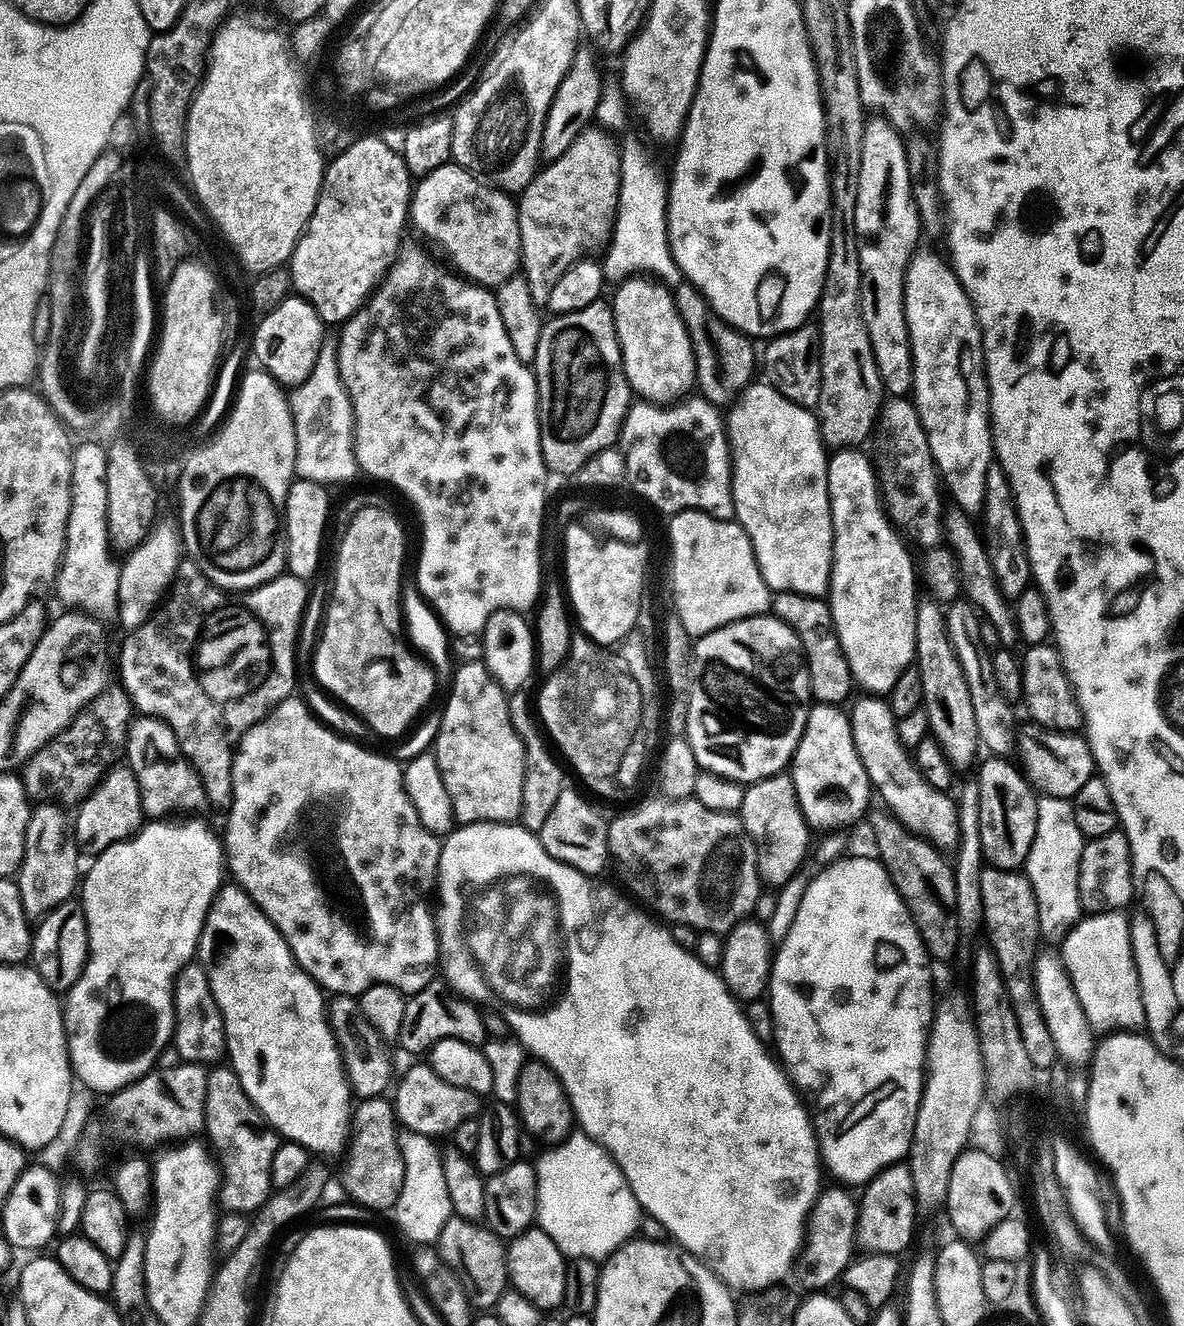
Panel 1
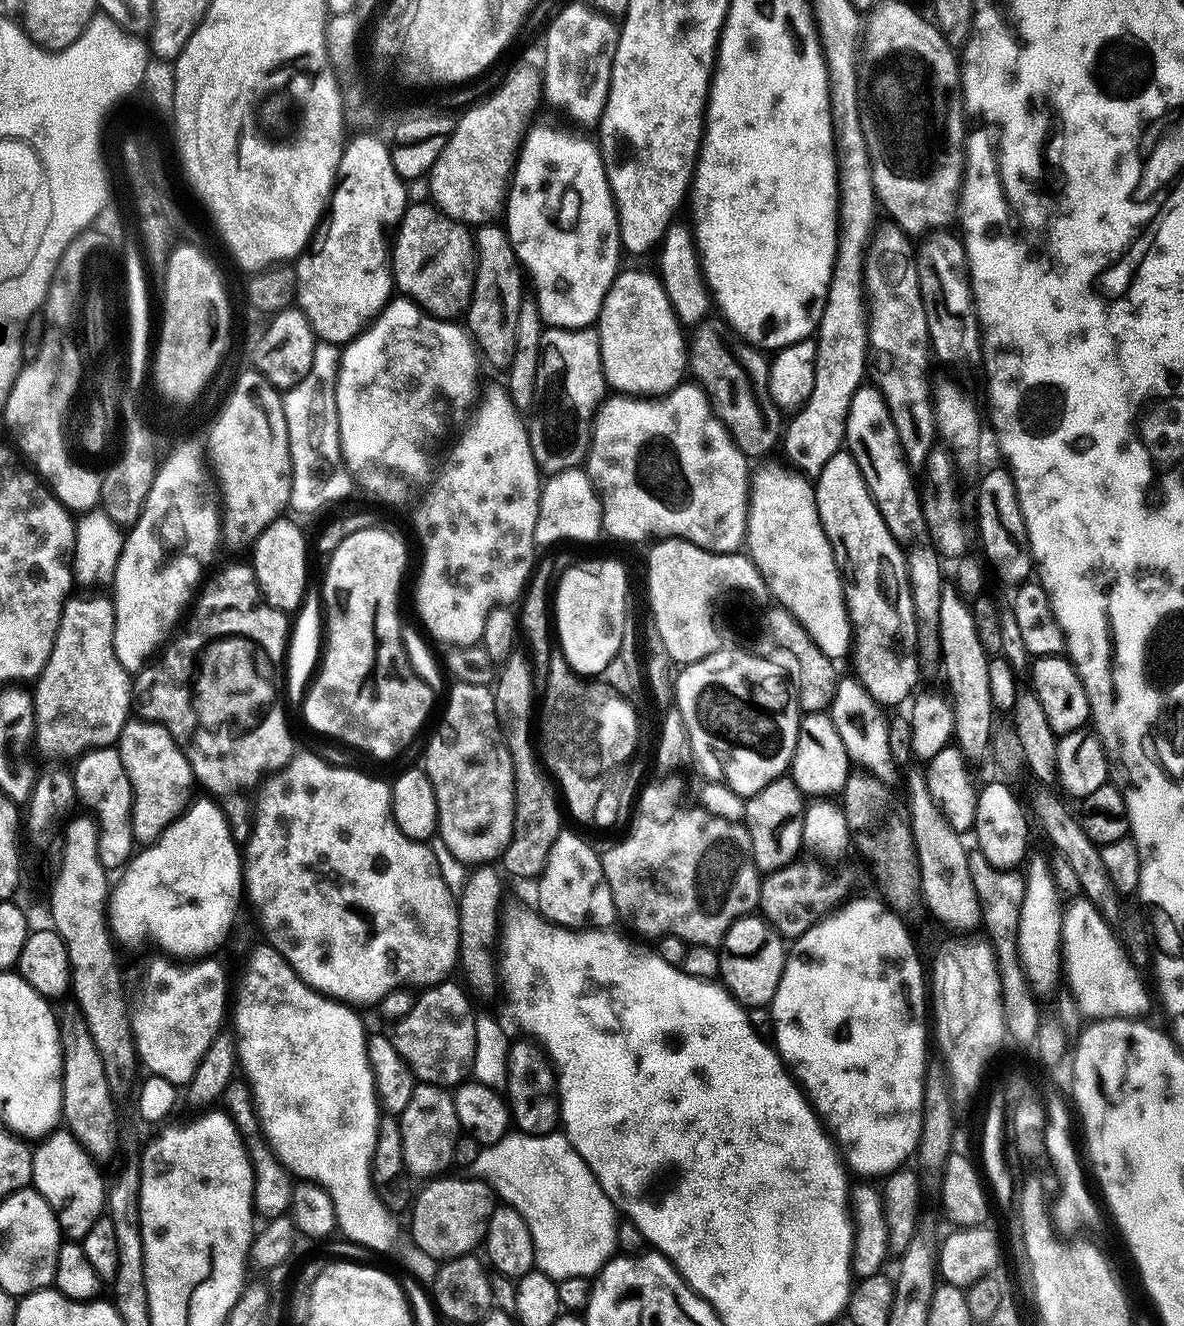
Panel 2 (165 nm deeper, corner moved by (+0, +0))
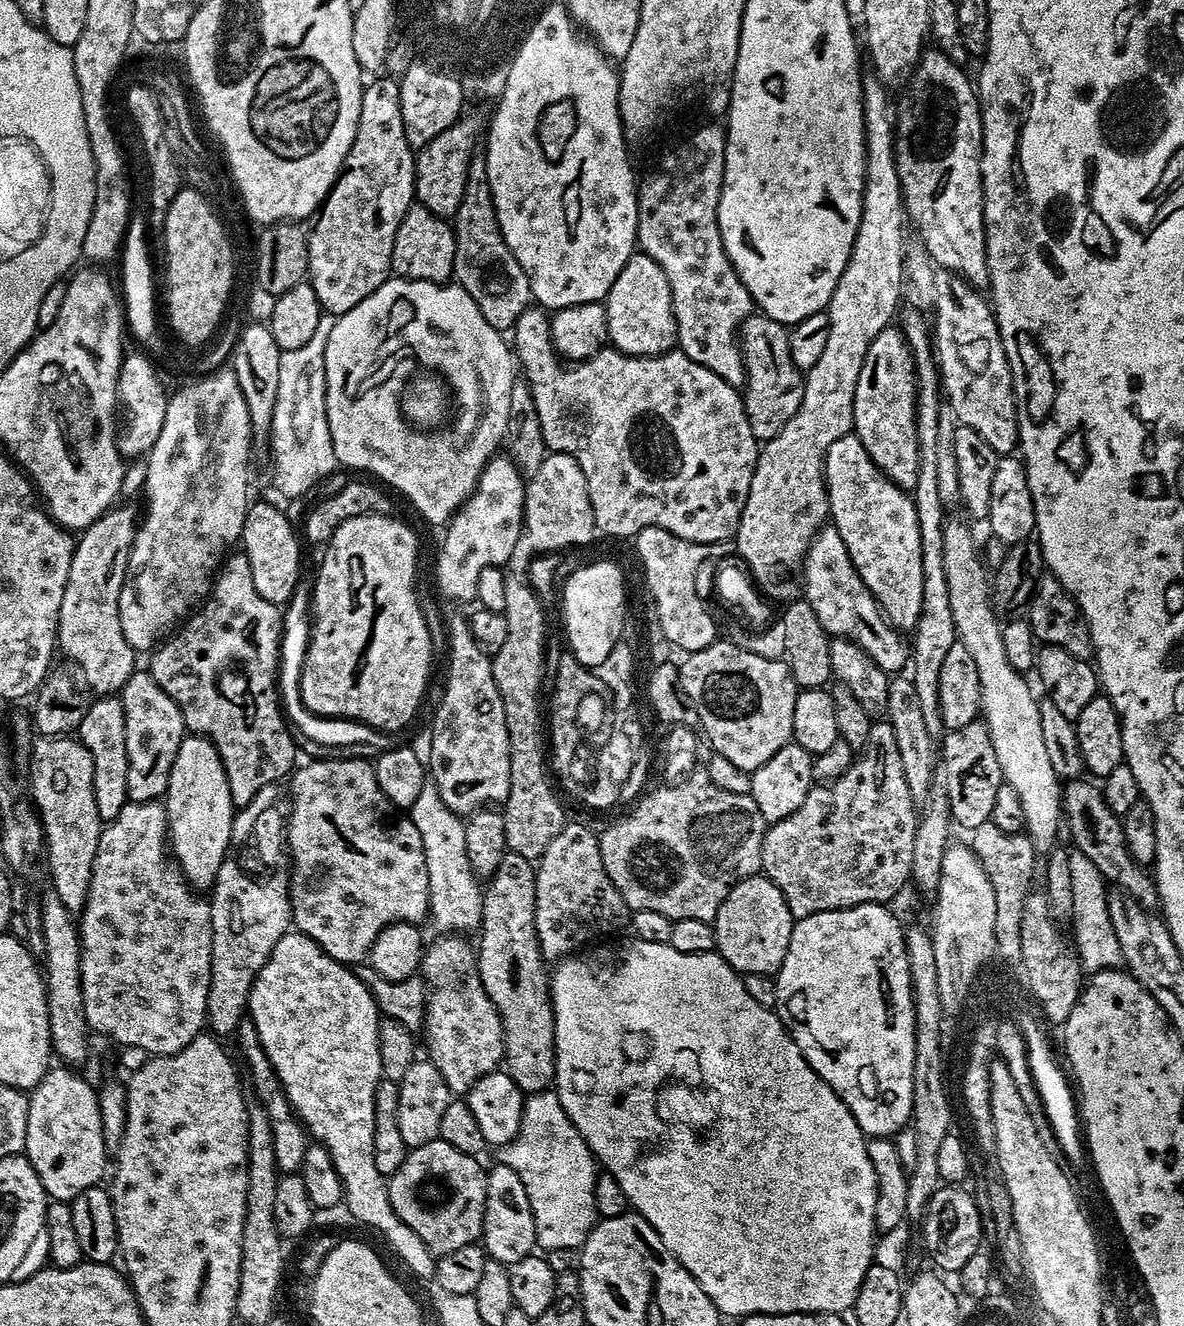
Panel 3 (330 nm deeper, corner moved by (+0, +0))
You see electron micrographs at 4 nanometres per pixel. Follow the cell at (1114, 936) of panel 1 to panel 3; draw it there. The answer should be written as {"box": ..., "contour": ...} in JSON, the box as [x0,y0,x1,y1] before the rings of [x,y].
{"box":[1069,850,1122,974],"contour":[[[1075,850],[1069,851],[1071,889],[1074,892],[1073,918],[1071,931],[1076,931],[1074,943],[1080,954],[1083,971],[1088,974],[1104,972],[1108,968],[1120,968],[1122,957],[1118,946],[1118,937],[1114,934],[1114,926],[1110,922],[1108,909],[1108,892],[1104,875],[1086,858],[1086,854]]]}

